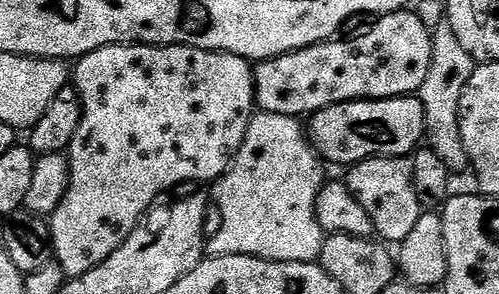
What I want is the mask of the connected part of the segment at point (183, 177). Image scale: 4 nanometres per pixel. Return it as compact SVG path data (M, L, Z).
M111 44L105 48L94 50L90 54L79 57L74 68L80 71L80 77L75 77L74 87L80 94L80 125L74 134L71 146L66 153L70 166L70 178L66 198L58 206L58 210L50 217L52 229L52 255L55 263L62 266L65 277L75 278L94 270L94 266L102 266L130 234L140 224L140 219L147 214L148 209L161 196L171 193L179 184L188 184L191 180L209 180L215 182L227 172L236 157L236 151L246 138L246 130L250 126L256 102L256 73L247 55L238 52L215 52L202 50L195 44Z

